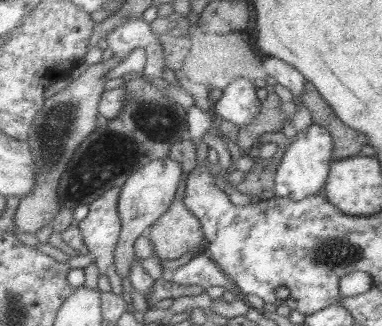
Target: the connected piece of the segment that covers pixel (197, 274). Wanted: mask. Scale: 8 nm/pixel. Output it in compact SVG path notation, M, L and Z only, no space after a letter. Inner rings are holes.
M205 250L190 259L188 263L174 270L162 268L160 275L166 281L173 281L178 285L192 287L194 285L200 288L208 289L212 285L219 285L225 291L235 293L235 297L243 298L239 289L232 283L231 279L224 276L222 271L210 260Z

